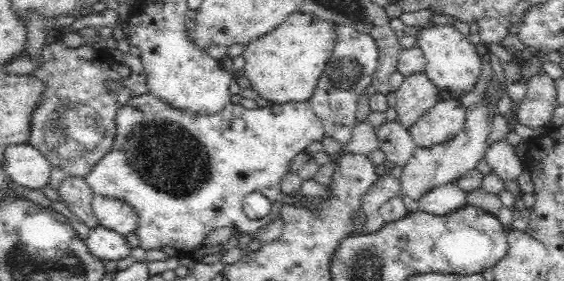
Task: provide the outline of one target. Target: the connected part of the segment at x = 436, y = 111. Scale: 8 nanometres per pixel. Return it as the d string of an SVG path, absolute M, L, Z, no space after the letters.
M456 98L441 99L409 127L418 148L444 143L456 135L465 120L465 107Z

